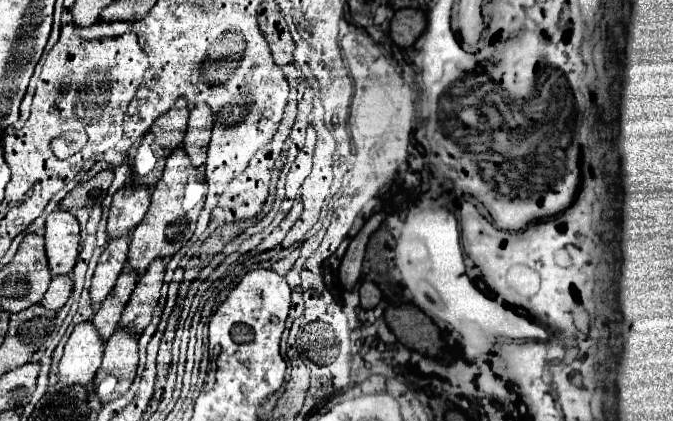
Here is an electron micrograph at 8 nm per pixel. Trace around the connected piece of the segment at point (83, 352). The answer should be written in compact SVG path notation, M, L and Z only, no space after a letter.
M78 323L64 345L64 355L58 363L58 381L64 387L72 385L88 385L100 363L104 353L104 341L92 327L92 323Z

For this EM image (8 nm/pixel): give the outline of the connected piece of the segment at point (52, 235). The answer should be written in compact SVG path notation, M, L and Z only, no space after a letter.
M52 211L46 219L46 257L52 275L70 273L76 257L78 257L78 239L80 227L72 213L68 211Z

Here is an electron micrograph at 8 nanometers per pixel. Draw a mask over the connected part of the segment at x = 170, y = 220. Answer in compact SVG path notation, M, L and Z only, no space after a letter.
M178 147L172 151L172 155L166 161L162 179L154 185L152 189L152 199L150 199L150 209L144 217L144 221L134 229L132 233L132 241L128 247L128 267L134 267L134 271L138 271L138 275L142 275L146 271L146 267L160 257L172 257L180 251L180 247L194 235L194 227L196 227L196 219L200 209L204 207L204 197L198 197L198 207L196 211L186 213L182 209L182 201L186 195L186 185L188 181L198 175L198 171L192 167L190 159L186 157L184 149Z

